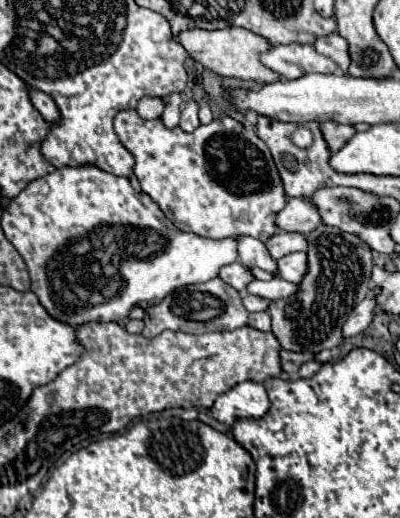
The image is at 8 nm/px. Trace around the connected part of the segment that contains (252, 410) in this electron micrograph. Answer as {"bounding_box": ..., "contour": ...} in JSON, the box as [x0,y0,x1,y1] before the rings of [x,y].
{"bounding_box":[211,381,271,425],"contour":[[[245,381],[231,391],[217,397],[211,413],[225,425],[233,425],[237,419],[261,419],[271,407],[267,391],[261,383]]]}

